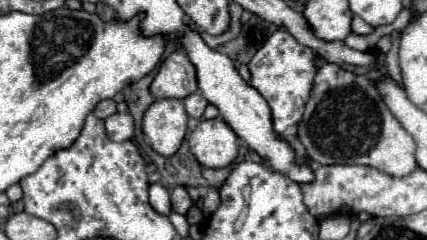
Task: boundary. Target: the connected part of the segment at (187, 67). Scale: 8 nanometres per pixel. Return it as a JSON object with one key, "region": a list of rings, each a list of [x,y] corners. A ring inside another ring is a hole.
{"region":[[[174,51],[162,61],[150,85],[156,99],[184,99],[196,89],[196,69],[182,51]]]}

